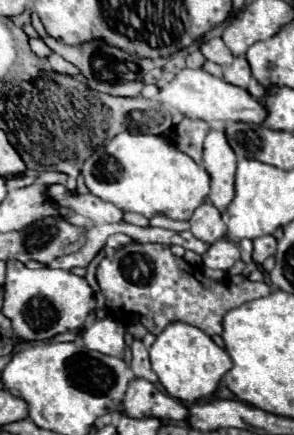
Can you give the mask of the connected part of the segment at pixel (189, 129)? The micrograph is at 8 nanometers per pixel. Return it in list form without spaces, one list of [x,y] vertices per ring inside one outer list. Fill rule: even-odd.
[[[182,118],[182,122],[174,130],[174,142],[182,152],[190,154],[194,160],[200,160],[202,142],[208,132],[210,132],[210,126],[204,120]]]

